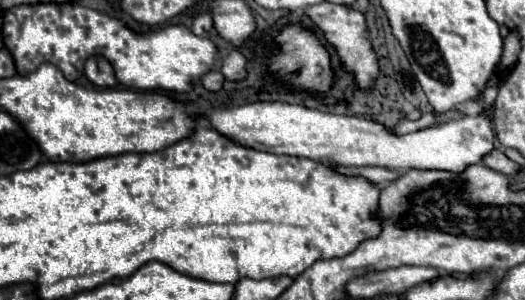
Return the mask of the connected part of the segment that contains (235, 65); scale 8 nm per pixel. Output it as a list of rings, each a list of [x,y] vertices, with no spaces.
[[[230,51],[226,55],[226,75],[224,77],[230,81],[238,81],[246,77],[246,59],[240,51]]]

